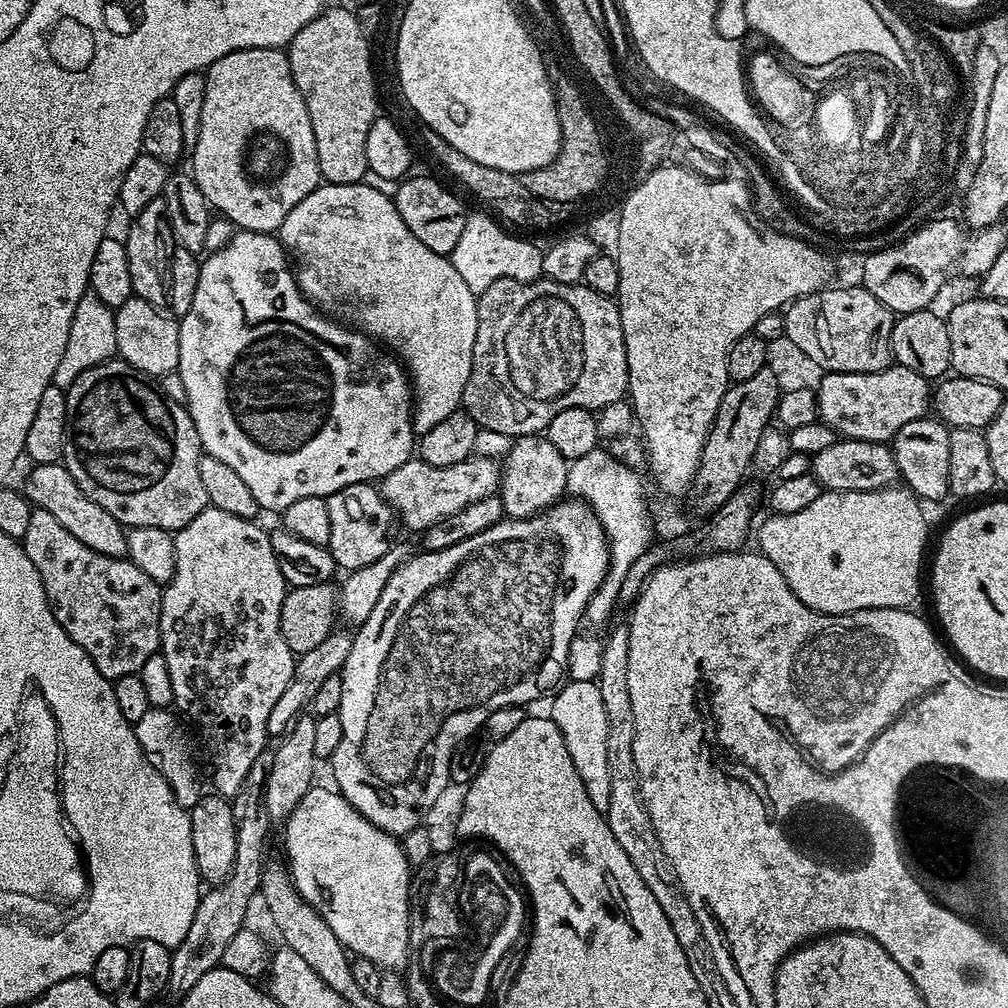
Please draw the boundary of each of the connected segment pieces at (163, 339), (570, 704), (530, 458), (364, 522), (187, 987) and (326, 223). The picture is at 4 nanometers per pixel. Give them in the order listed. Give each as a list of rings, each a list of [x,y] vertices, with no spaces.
[[[132,295],[122,306],[115,309],[116,350],[119,359],[125,360],[130,367],[148,378],[161,378],[168,372],[175,372],[180,367],[180,326],[173,317],[160,309],[150,306],[141,296]]]
[[[569,679],[559,685],[552,698],[550,718],[558,730],[562,730],[566,750],[570,750],[570,762],[574,762],[578,778],[582,778],[582,786],[586,786],[590,802],[594,802],[600,812],[605,812],[610,806],[610,761],[606,759],[606,738],[610,735],[610,722],[606,722],[602,690],[598,690],[595,680]]]
[[[547,435],[518,436],[513,439],[512,449],[502,458],[499,497],[505,517],[521,520],[537,515],[557,503],[568,487],[569,461],[558,454]]]
[[[375,483],[351,484],[327,496],[330,510],[330,538],[327,549],[332,553],[337,569],[353,572],[370,562],[378,562],[390,547],[388,531],[392,528],[394,513],[385,502]]]
[[[253,769],[247,776],[246,781],[239,787],[237,794],[231,797],[231,813],[234,814],[235,824],[235,858],[231,866],[230,874],[223,883],[207,889],[200,897],[199,903],[193,909],[190,928],[186,932],[185,938],[171,951],[170,978],[167,980],[167,986],[164,991],[165,999],[172,1003],[172,1006],[178,1006],[184,1000],[186,994],[194,988],[199,978],[204,973],[208,973],[212,968],[221,963],[226,946],[233,940],[233,936],[244,926],[245,916],[248,912],[250,902],[259,893],[261,884],[261,874],[266,866],[264,860],[264,844],[268,834],[268,827],[272,822],[267,816],[263,815],[263,777],[259,769]]]
[[[321,183],[286,214],[278,239],[294,261],[296,282],[305,298],[336,318],[349,304],[356,311],[351,323],[402,361],[414,393],[412,431],[417,437],[425,436],[438,422],[458,411],[472,369],[474,338],[478,334],[478,296],[463,282],[449,257],[434,254],[410,234],[410,226],[402,222],[393,197],[362,183]]]

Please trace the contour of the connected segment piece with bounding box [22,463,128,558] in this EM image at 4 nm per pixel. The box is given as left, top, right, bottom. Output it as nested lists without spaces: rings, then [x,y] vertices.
[[[63,463],[37,464],[31,470],[33,472],[25,478],[22,491],[33,505],[46,510],[46,514],[54,514],[54,518],[62,522],[64,529],[74,534],[78,542],[90,546],[90,550],[107,556],[127,557],[127,533],[124,525],[118,522],[118,518],[114,518],[114,514],[110,514],[110,510],[102,510],[98,502],[82,494],[78,482],[74,482],[74,478]]]

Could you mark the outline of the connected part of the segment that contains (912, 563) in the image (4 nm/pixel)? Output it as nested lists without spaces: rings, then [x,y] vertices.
[[[889,486],[873,492],[830,492],[824,490],[821,491],[818,498],[814,498],[814,502],[810,502],[810,506],[798,510],[798,514],[769,515],[769,520],[760,528],[758,548],[766,558],[770,558],[770,562],[774,562],[774,566],[778,566],[778,570],[782,572],[782,578],[786,578],[790,590],[794,590],[796,597],[816,612],[831,616],[845,616],[851,612],[870,610],[871,608],[908,608],[912,606],[916,595],[920,592],[920,567],[923,564],[925,567],[926,564],[924,547],[928,544],[928,524],[924,521],[924,512],[920,507],[922,507],[921,501],[904,486]]]

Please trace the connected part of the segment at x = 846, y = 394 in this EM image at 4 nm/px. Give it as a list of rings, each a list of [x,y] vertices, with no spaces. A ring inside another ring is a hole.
[[[893,363],[877,372],[824,372],[821,377],[820,388],[815,389],[818,419],[845,440],[888,444],[906,422],[923,420],[929,415],[930,381],[922,374],[914,374],[914,370],[906,370],[901,364]]]

